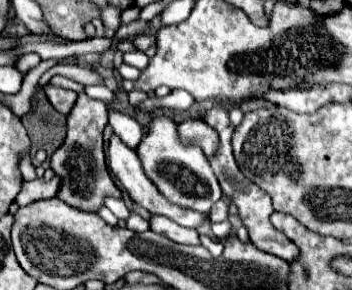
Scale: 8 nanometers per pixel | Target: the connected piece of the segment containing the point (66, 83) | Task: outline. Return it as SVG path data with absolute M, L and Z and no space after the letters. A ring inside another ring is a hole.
M56 75L51 79L51 83L63 89L73 89L77 93L75 107L67 115L67 139L51 157L51 169L55 171L55 175L61 177L61 191L57 197L71 207L83 211L97 211L103 205L103 197L121 197L121 191L115 187L107 171L103 155L103 129L109 121L107 103L87 97L85 85L67 77Z

